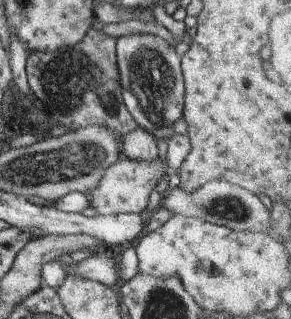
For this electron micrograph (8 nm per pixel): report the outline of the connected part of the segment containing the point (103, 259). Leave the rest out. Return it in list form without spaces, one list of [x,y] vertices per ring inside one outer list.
[[[107,250],[101,251],[99,255],[91,255],[86,260],[79,261],[64,268],[65,274],[77,273],[84,279],[91,279],[106,287],[116,288],[119,286],[120,278],[117,266]]]

